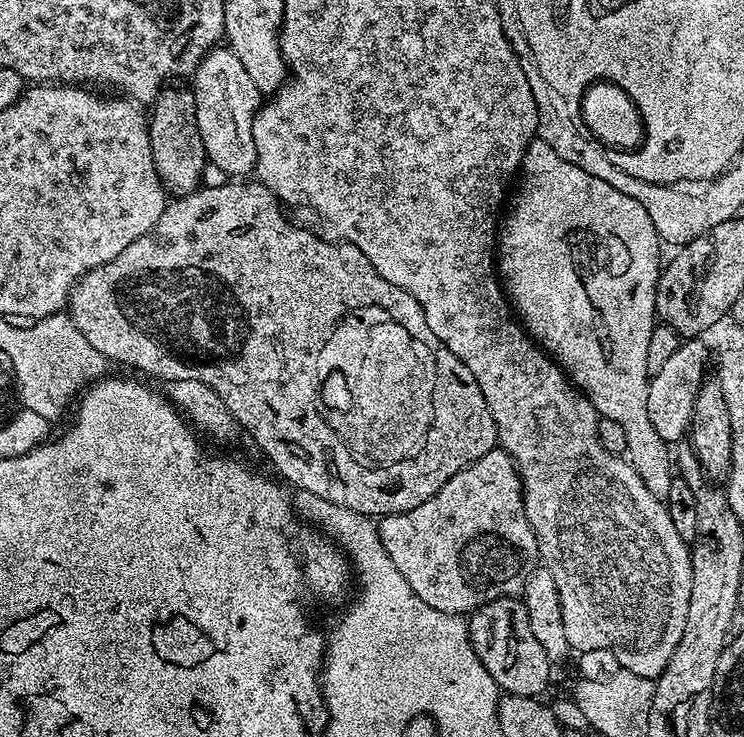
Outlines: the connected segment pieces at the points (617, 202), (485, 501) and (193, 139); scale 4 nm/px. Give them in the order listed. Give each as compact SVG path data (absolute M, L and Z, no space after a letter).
M542 139L532 140L526 146L526 152L520 163L518 184L519 180L520 189L517 190L512 205L510 205L511 200L507 205L502 216L502 223L498 228L498 276L502 281L503 291L528 335L563 368L564 375L588 397L603 419L618 422L618 426L622 426L626 434L626 450L623 455L638 474L638 478L642 478L642 486L646 486L646 490L650 490L654 498L665 501L674 477L674 452L669 441L663 440L658 430L654 430L654 422L646 410L646 394L650 379L646 366L646 354L650 350L650 334L658 323L656 287L662 267L660 235L654 230L654 222L650 222L650 214L646 214L646 209L640 203L634 202L634 198L621 194L619 190L614 190L614 186L602 182L602 178L594 178L594 174L586 174L586 170L578 170L578 166L566 162L566 158L558 158L558 154L554 154L554 150L550 150L550 146L546 146L546 142Z
M499 446L491 448L478 458L478 462L454 474L454 478L450 478L438 494L426 498L422 506L383 517L378 529L382 546L386 554L390 554L390 562L394 562L394 566L398 566L398 574L410 582L410 590L414 590L426 606L434 606L434 610L442 610L451 616L477 612L482 606L507 596L519 597L525 582L537 567L540 555L534 530L526 518L524 488L520 485L516 464Z
M165 86L161 88L160 92L155 98L154 103L151 105L150 115L148 116L148 133L150 134L150 148L154 150L154 164L158 170L158 178L164 184L165 193L179 198L181 196L189 196L191 192L194 192L197 188L201 187L202 180L200 180L200 175L203 174L204 168L207 169L209 167L209 163L208 155L206 154L206 146L202 146L202 133L198 130L198 114L196 113L196 107L194 106L194 94L192 93L192 89L188 86L184 86L184 88L172 87L176 86Z

